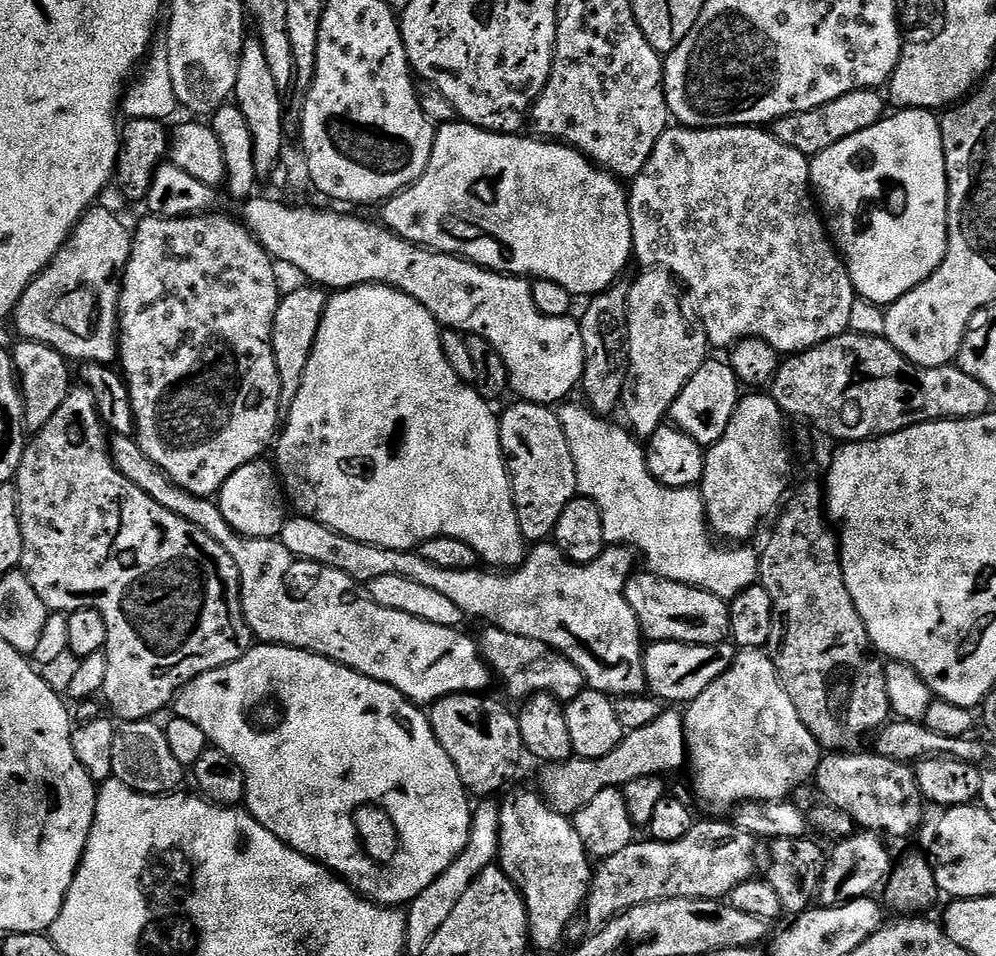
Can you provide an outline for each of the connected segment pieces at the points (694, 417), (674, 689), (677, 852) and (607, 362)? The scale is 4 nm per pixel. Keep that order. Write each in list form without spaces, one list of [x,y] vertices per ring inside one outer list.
[[[705,360],[704,365],[694,374],[694,378],[686,382],[682,394],[678,394],[670,409],[671,423],[690,434],[694,442],[705,446],[716,444],[718,438],[726,434],[726,426],[730,426],[730,418],[734,418],[736,404],[742,395],[742,385],[736,379],[731,364],[720,360]]]
[[[657,640],[649,643],[644,649],[644,673],[648,679],[647,691],[651,695],[667,702],[669,705],[687,705],[710,682],[718,682],[726,670],[734,663],[738,655],[738,649],[731,642],[721,642],[719,644],[683,644],[673,640]]]
[[[704,818],[697,819],[696,825],[690,830],[690,834],[685,834],[682,838],[678,838],[678,842],[658,842],[651,838],[637,839],[630,846],[626,846],[626,850],[618,850],[618,854],[610,854],[603,857],[595,865],[592,874],[592,884],[588,887],[587,903],[582,911],[583,919],[588,919],[589,929],[595,930],[603,928],[604,925],[609,924],[615,916],[621,916],[626,910],[630,910],[634,906],[642,906],[646,902],[658,902],[659,900],[669,900],[670,898],[690,898],[691,900],[724,900],[731,897],[734,891],[742,882],[753,879],[757,875],[756,872],[756,844],[758,844],[757,837],[749,834],[744,828],[739,828],[734,822],[728,824],[724,820],[704,820]]]
[[[617,282],[587,301],[588,309],[578,323],[584,343],[583,399],[597,414],[612,414],[626,396],[628,382],[628,290],[629,285]]]

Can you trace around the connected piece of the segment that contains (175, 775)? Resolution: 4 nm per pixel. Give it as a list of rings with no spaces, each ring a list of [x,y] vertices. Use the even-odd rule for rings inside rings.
[[[123,721],[114,738],[112,759],[113,777],[130,786],[135,792],[149,796],[168,795],[179,791],[186,776],[186,770],[171,753],[163,727],[155,721]]]

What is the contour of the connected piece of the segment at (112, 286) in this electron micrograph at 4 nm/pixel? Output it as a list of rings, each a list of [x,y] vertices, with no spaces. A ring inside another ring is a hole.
[[[93,206],[76,223],[76,229],[68,235],[68,241],[58,254],[26,286],[22,298],[16,303],[17,337],[33,340],[58,350],[69,361],[85,364],[111,365],[118,356],[120,330],[120,282],[124,279],[124,267],[128,264],[132,249],[132,232],[123,224],[119,215],[99,206]]]

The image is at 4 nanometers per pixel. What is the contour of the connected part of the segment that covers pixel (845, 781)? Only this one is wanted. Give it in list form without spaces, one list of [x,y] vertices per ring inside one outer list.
[[[853,750],[851,752],[832,752],[820,757],[820,765],[814,773],[814,785],[824,795],[827,805],[842,810],[850,817],[853,825],[869,832],[890,836],[908,836],[924,820],[926,801],[916,781],[916,773],[908,764],[900,764],[897,760],[882,758],[871,751]]]

